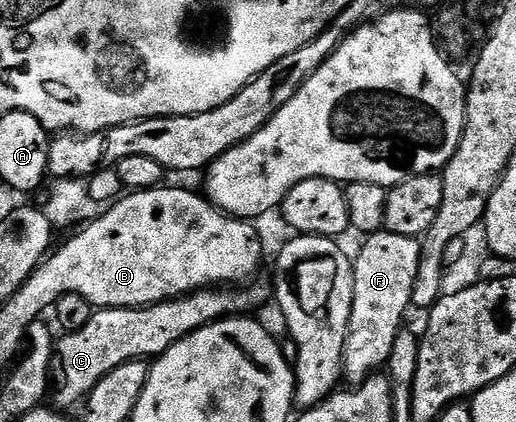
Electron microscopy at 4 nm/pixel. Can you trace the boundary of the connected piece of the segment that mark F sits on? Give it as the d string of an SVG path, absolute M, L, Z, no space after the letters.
M384 230L372 233L366 240L353 260L353 305L341 367L344 383L349 386L361 384L388 365L391 346L395 346L395 338L403 330L405 311L410 311L413 302L421 253L417 240Z

